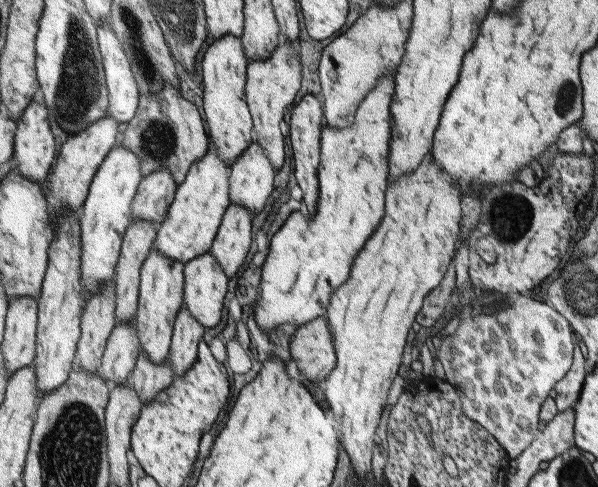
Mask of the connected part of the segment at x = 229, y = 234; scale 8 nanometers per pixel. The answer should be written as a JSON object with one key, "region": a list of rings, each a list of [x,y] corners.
{"region":[[[234,204],[225,216],[212,253],[224,265],[227,273],[236,276],[248,262],[254,242],[254,214],[241,204]]]}

